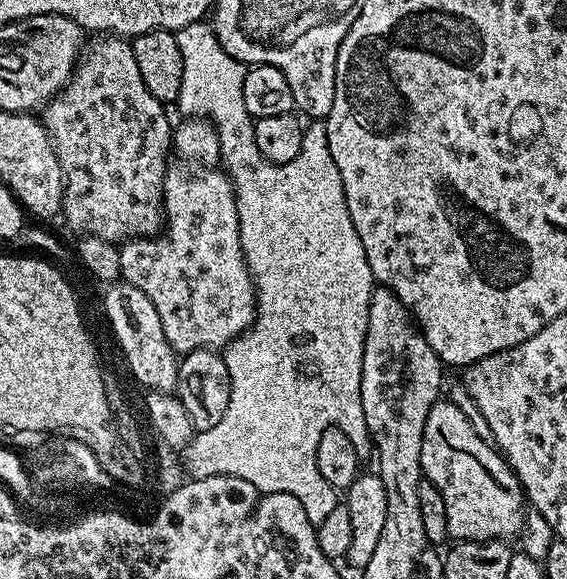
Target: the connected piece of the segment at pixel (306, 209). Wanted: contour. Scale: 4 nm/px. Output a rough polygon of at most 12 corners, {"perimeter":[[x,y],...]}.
{"perimeter":[[175,32],[177,100],[219,134],[257,318],[191,479],[319,524],[327,419],[359,419],[377,286],[327,125],[261,157],[247,67]]}

